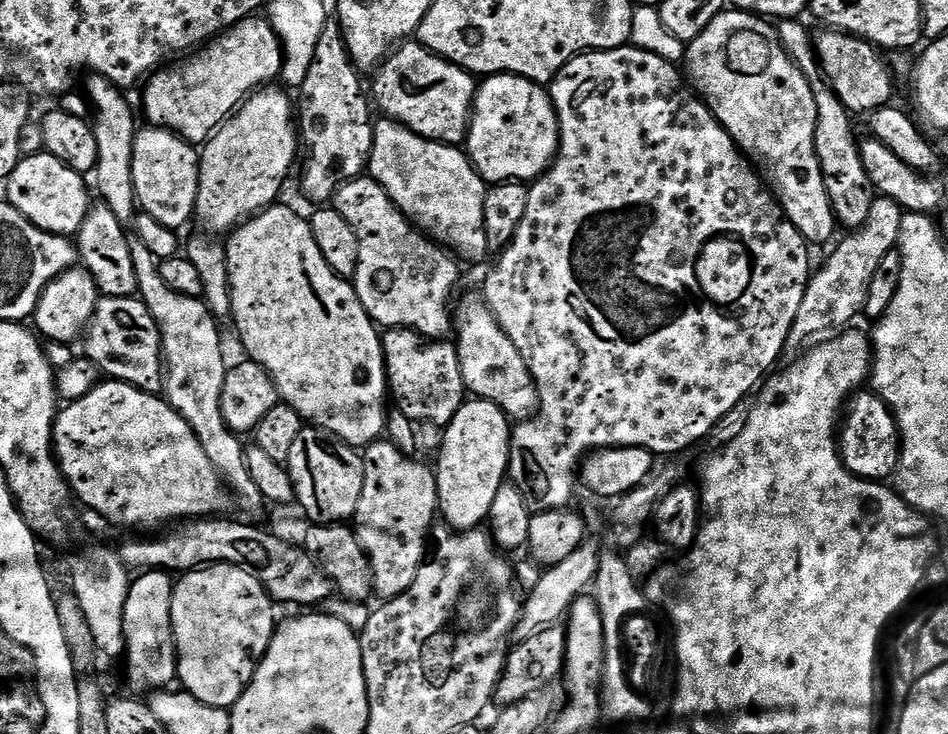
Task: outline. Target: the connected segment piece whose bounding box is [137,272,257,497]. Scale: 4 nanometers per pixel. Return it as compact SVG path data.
M160 272L156 276L137 276L137 280L139 297L160 327L162 360L166 365L168 403L180 416L186 418L221 477L229 481L232 479L246 495L255 497L256 483L252 481L248 469L245 445L240 445L241 437L228 428L220 405L228 370L223 364L224 345L222 335L220 336L219 330L216 329L217 317L213 316L203 299L175 292L163 280Z

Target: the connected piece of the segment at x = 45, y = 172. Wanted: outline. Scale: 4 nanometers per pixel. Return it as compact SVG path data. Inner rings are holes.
M40 150L37 156L25 155L12 176L8 177L6 200L42 231L68 238L79 233L90 211L88 188L84 180L85 177L69 164Z

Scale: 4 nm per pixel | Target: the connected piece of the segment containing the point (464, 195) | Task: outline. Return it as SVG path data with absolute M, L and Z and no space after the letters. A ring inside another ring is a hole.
M384 118L374 128L370 176L384 187L386 194L406 219L411 220L421 232L437 244L455 253L461 261L469 260L472 264L480 264L490 256L487 230L484 229L486 181L468 159L467 151L450 144L440 144L437 140L428 140L417 132L411 132L402 124ZM384 128L388 128L392 136L384 136Z

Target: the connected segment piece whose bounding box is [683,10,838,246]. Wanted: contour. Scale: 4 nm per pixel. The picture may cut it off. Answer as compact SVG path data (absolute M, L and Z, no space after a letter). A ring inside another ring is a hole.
M720 12L714 22L710 22L710 26L706 26L706 30L702 30L702 34L698 34L698 38L694 38L687 45L683 63L688 64L686 76L691 87L706 101L717 122L732 135L732 141L737 148L762 173L790 222L794 222L794 226L809 245L816 246L826 243L835 234L836 228L838 229L838 221L823 182L823 172L815 148L818 106L815 105L810 82L781 44L777 29L768 24L771 23L765 17L750 12Z

